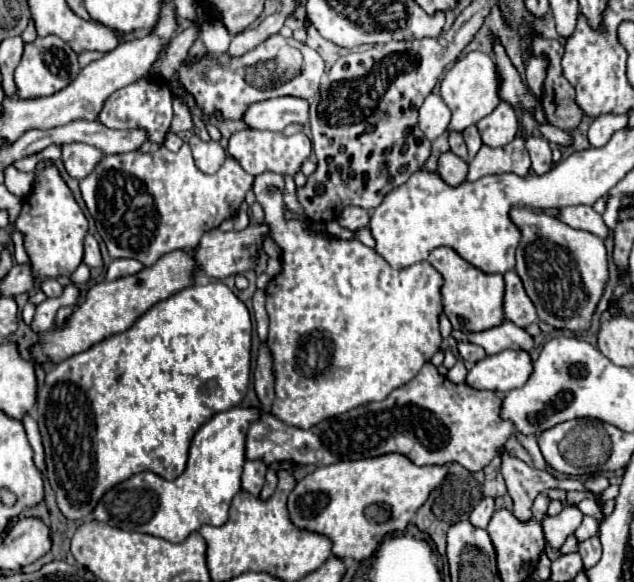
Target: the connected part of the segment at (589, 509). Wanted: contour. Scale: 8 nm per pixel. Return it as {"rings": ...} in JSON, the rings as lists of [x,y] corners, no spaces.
{"rings":[[[586,498],[577,506],[584,515],[594,516],[598,522],[604,520],[604,512],[602,512],[602,508],[594,500]]]}

